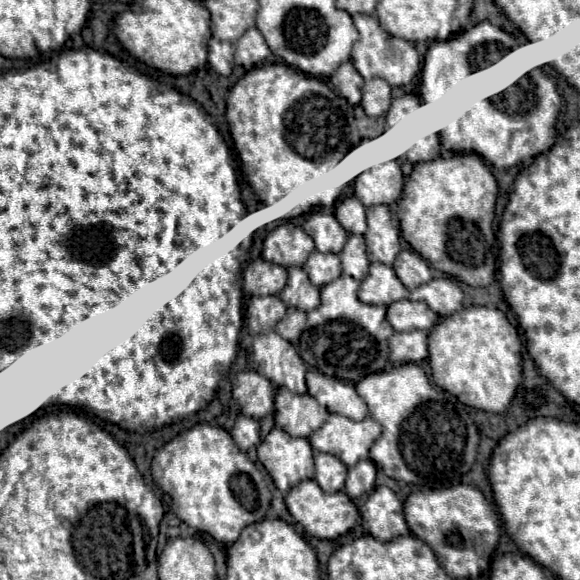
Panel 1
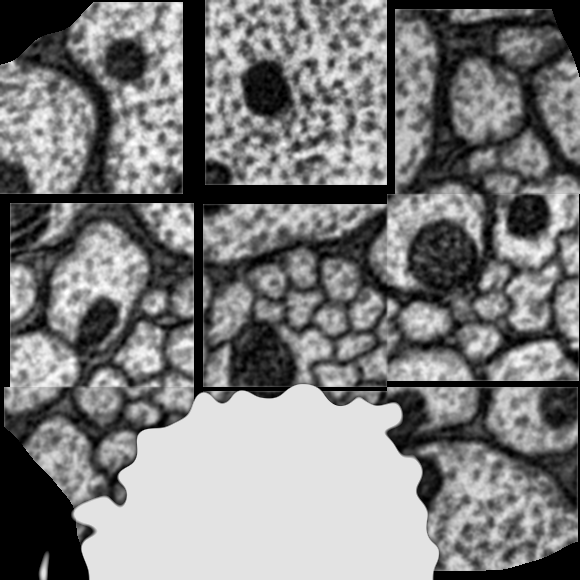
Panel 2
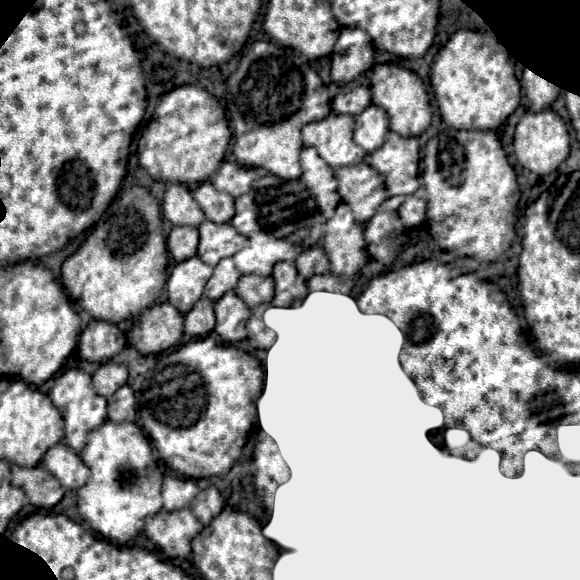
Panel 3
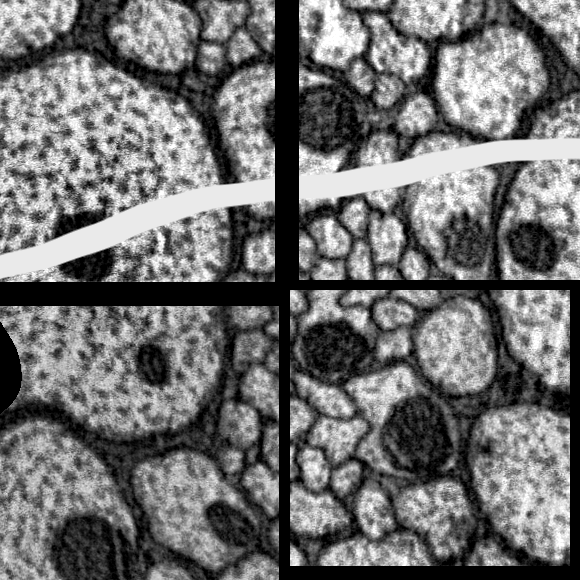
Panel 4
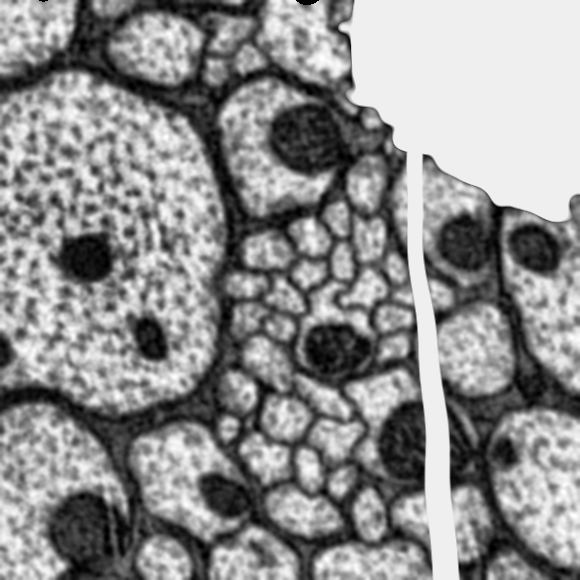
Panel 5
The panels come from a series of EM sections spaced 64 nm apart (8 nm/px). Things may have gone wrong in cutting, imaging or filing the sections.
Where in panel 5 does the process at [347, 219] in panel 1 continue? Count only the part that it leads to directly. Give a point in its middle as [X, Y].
[337, 214]

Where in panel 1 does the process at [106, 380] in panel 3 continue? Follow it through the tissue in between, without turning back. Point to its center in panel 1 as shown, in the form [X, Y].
[376, 95]

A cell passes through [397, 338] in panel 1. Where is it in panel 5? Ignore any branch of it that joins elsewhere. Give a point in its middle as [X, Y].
[392, 348]

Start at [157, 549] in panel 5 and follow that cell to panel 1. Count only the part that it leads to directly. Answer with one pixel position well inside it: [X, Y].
[186, 569]

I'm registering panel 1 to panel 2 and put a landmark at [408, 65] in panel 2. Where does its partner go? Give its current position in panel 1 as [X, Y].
[103, 89]

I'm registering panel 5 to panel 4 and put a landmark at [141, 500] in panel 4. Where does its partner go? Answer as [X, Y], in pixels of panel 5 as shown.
[137, 472]

